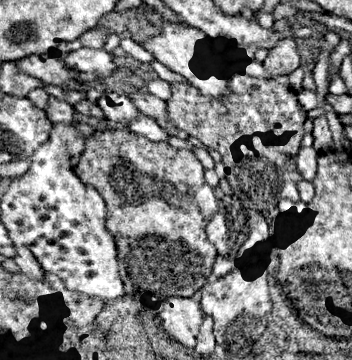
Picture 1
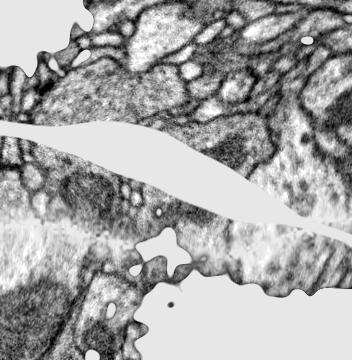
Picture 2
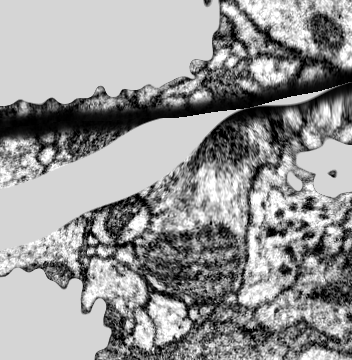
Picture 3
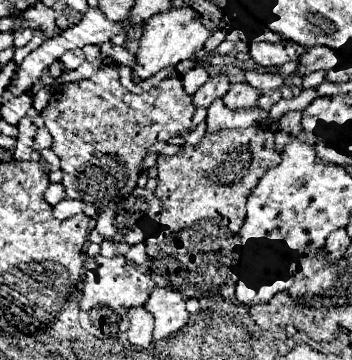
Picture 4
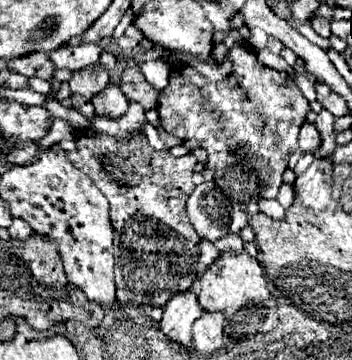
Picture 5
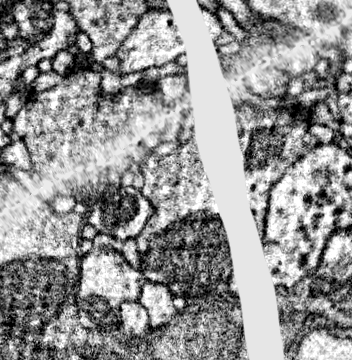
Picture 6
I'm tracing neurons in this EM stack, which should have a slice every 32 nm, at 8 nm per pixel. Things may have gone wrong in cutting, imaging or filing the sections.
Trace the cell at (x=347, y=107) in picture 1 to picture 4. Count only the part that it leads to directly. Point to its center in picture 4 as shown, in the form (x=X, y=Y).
(x=13, y=112)

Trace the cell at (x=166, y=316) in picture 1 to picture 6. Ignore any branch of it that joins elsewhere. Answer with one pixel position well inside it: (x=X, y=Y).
(x=156, y=299)

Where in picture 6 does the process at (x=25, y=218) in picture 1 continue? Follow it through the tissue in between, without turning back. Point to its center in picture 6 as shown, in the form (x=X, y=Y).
(x=326, y=193)

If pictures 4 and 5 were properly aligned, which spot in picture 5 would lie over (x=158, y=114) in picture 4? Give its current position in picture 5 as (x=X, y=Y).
(x=197, y=108)

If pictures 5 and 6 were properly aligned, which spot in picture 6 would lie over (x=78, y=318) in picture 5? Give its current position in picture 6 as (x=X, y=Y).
(x=300, y=311)

